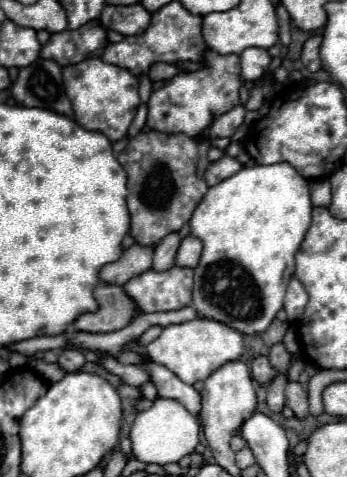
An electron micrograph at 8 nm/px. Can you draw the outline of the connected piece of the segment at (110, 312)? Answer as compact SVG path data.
M100 283L94 289L94 297L100 305L96 313L84 313L80 315L72 327L76 331L88 331L88 333L110 333L124 329L134 317L140 315L140 309L136 303L126 295L126 291L120 285Z

